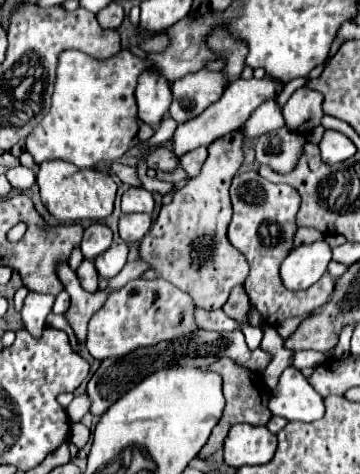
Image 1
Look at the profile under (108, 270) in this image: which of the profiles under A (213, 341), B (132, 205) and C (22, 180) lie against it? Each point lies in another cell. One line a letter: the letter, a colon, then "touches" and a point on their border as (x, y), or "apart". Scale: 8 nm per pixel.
A: apart
B: apart
C: apart

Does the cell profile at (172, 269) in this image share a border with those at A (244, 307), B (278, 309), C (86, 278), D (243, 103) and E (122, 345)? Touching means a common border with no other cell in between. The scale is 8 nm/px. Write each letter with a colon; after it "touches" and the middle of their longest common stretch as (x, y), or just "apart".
A: touches (229, 294)
B: touches (228, 226)
C: apart
D: touches (223, 136)
E: touches (178, 288)

